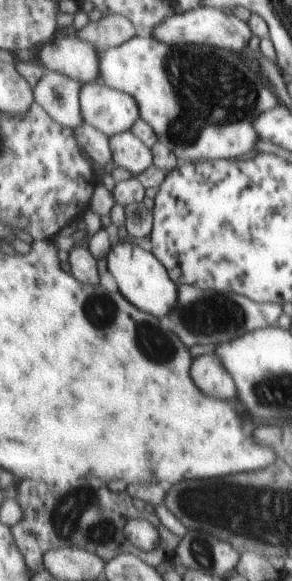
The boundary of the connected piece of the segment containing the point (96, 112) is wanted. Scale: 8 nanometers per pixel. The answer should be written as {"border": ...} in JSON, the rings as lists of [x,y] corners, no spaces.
{"border":[[[105,80],[83,83],[81,90],[81,112],[85,122],[105,133],[106,137],[131,131],[140,119],[137,100],[116,88],[105,84]]]}

